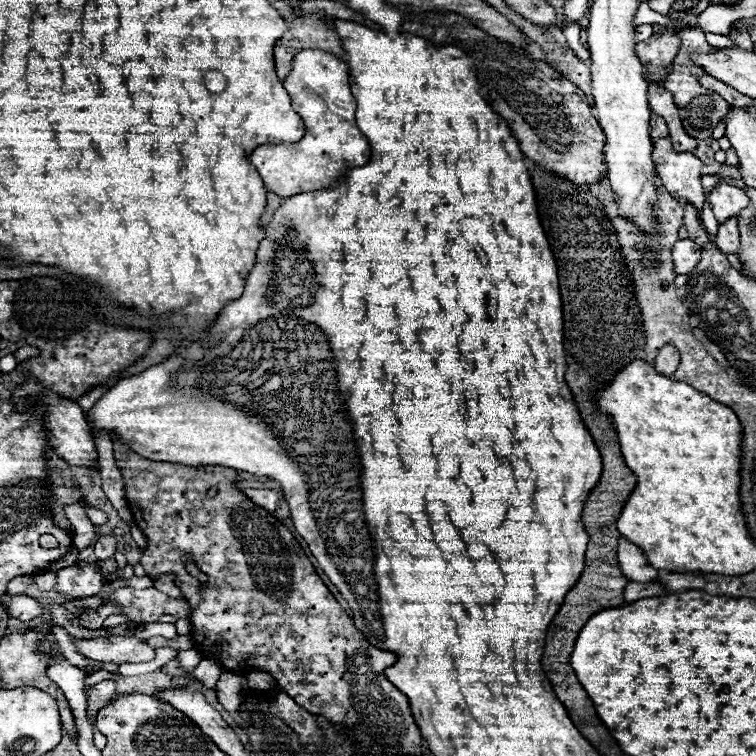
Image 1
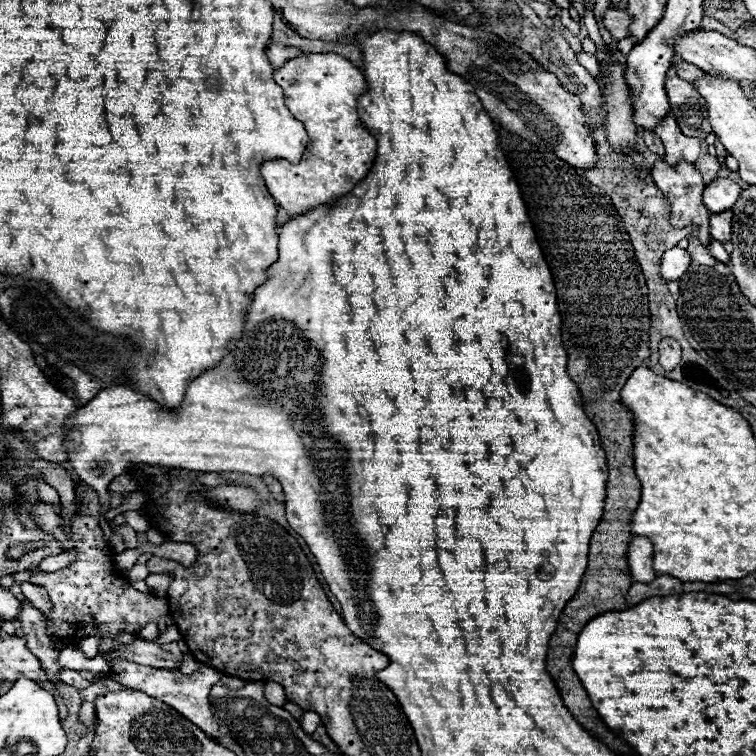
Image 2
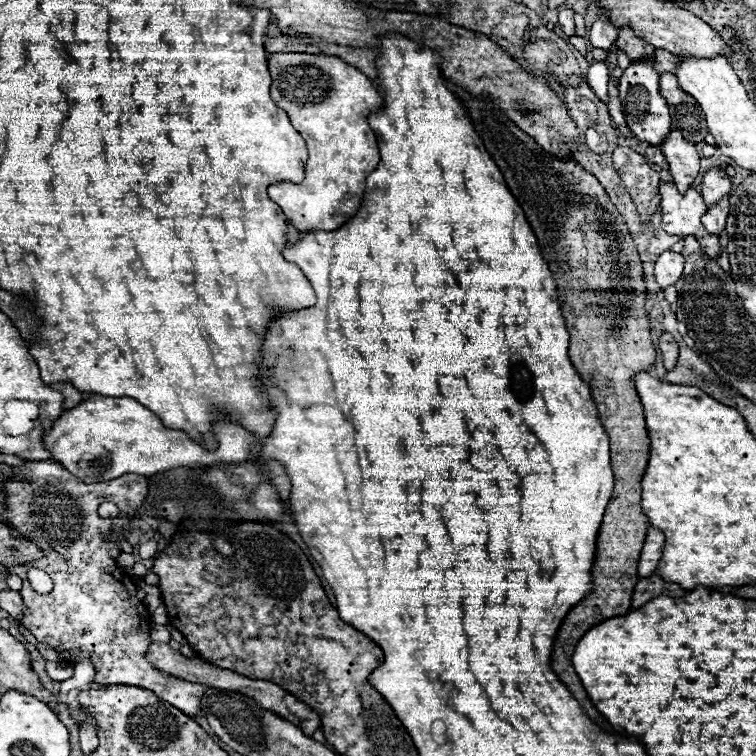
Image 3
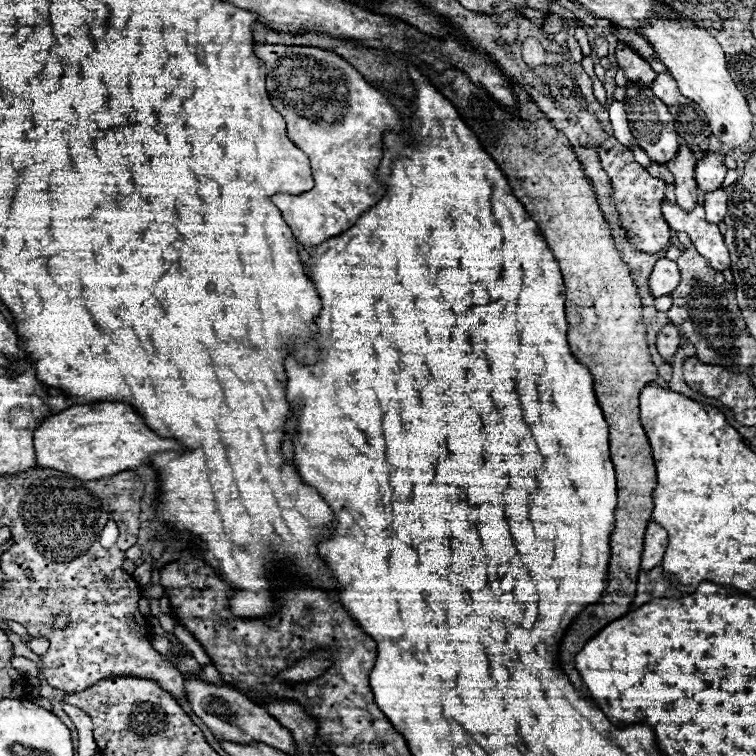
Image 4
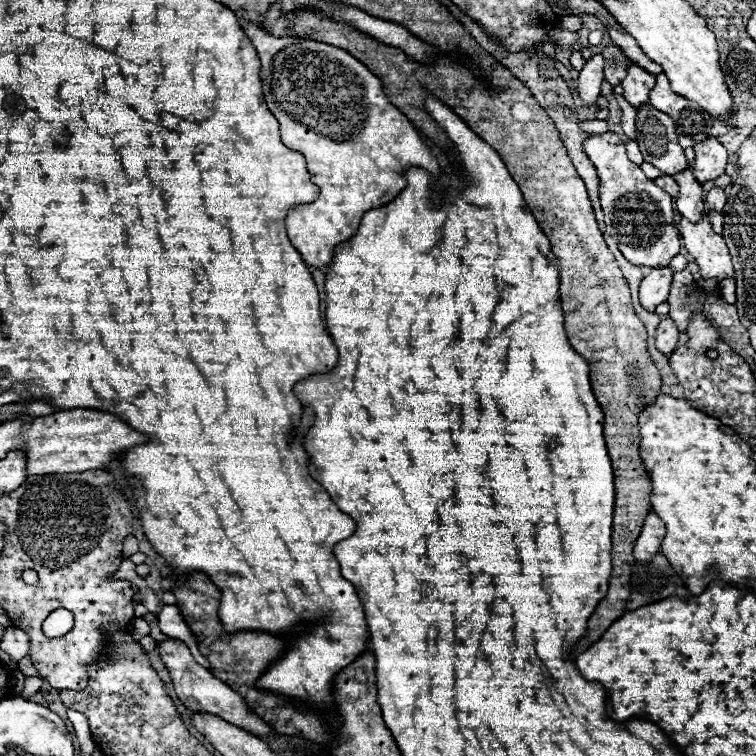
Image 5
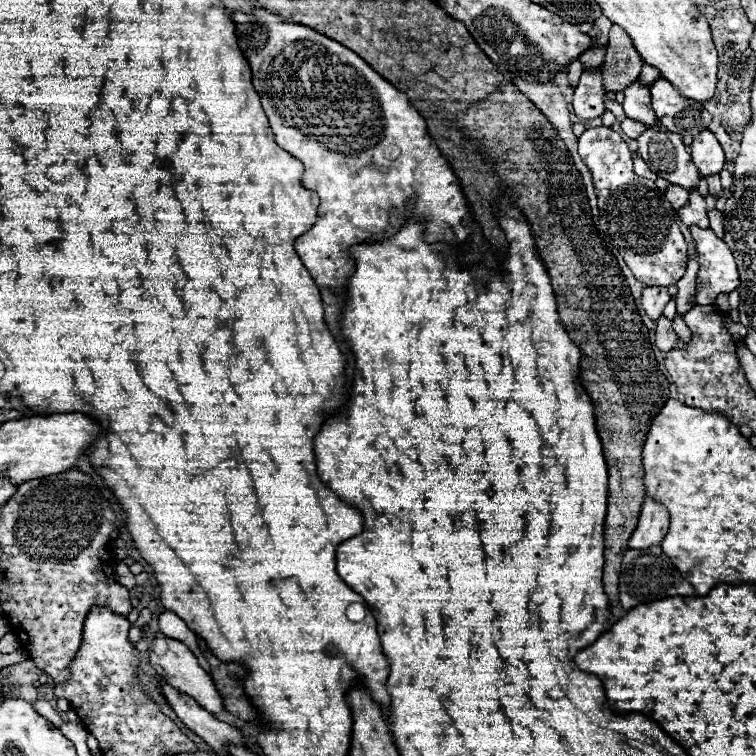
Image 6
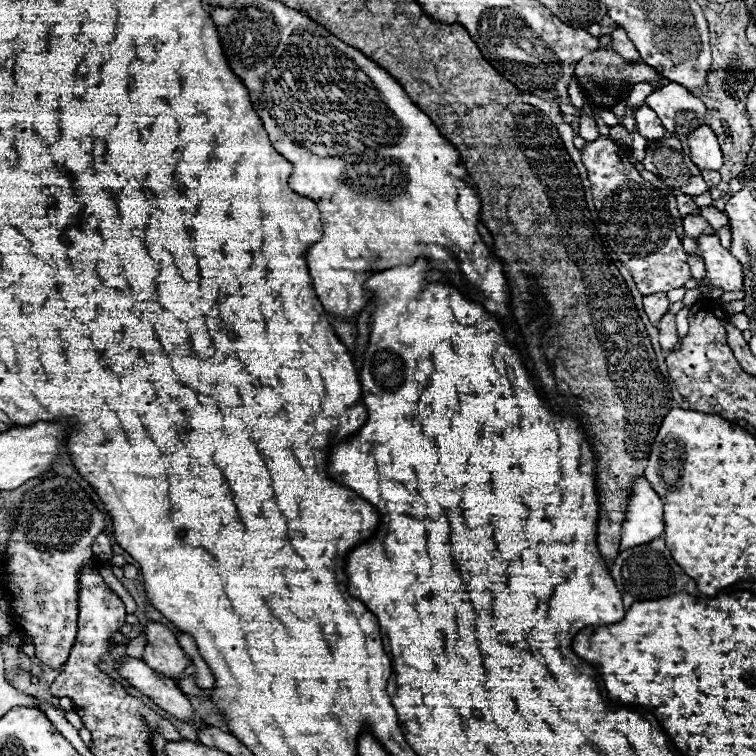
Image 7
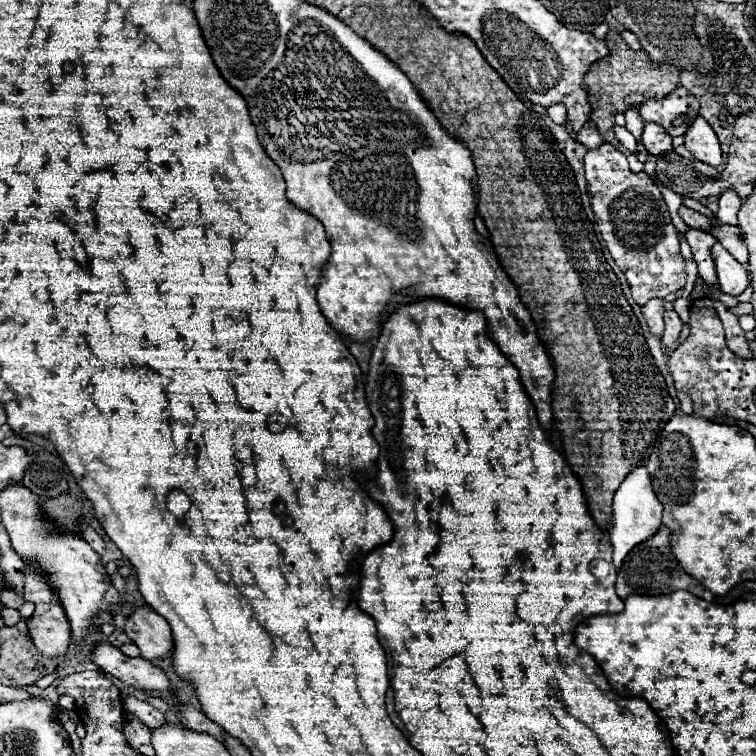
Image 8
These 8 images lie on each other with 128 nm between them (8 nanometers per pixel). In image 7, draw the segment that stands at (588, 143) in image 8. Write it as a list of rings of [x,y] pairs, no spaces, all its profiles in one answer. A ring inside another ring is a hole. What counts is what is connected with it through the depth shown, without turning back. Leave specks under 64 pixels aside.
[[[572,78],[568,92],[570,92],[572,104],[574,104],[578,110],[582,110],[582,106],[584,106],[584,94],[582,94],[582,88],[580,88],[580,84],[576,82],[576,78]],[[582,116],[578,134],[580,134],[580,136],[586,140],[586,142],[592,142],[596,136],[600,136],[598,126],[596,126],[596,122],[594,122],[594,118],[592,118],[592,116]]]

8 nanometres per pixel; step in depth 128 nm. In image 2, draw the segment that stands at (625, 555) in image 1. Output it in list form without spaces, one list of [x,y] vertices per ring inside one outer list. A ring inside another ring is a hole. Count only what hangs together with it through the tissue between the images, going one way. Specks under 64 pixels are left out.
[[[634,536],[632,546],[628,548],[628,564],[634,580],[648,582],[656,578],[656,572],[652,568],[654,560],[654,544],[644,536]]]

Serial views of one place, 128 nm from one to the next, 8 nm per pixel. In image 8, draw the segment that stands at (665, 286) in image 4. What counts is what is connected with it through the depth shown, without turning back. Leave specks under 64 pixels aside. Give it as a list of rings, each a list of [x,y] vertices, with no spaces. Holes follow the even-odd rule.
[[[648,300],[648,304],[642,306],[642,314],[650,326],[650,332],[656,336],[656,338],[662,338],[664,334],[664,320],[662,320],[662,314],[664,314],[664,308],[662,308],[662,300]]]

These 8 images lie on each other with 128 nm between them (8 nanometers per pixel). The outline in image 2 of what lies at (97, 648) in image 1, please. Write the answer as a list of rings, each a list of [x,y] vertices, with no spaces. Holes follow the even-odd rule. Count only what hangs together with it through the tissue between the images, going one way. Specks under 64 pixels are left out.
[[[134,640],[120,648],[120,656],[124,660],[130,660],[130,662],[136,662],[142,666],[150,666],[150,668],[162,668],[162,670],[178,670],[180,668],[176,658],[170,652],[162,650],[162,646],[156,642]]]

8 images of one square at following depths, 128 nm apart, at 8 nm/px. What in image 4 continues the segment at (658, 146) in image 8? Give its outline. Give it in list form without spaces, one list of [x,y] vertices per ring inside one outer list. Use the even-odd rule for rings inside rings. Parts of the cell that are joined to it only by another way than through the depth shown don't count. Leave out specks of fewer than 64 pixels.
[[[618,44],[616,60],[618,60],[618,66],[626,74],[626,80],[632,82],[632,84],[638,84],[640,88],[650,86],[654,82],[654,78],[658,76],[646,60],[642,60],[632,48],[628,48],[624,44]]]

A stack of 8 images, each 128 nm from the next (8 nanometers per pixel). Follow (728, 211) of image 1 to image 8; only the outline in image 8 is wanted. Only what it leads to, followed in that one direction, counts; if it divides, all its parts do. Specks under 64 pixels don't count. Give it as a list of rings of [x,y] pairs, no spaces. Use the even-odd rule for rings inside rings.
[[[696,118],[690,128],[684,134],[684,146],[692,152],[692,156],[704,164],[720,166],[722,154],[720,154],[720,142],[712,130],[712,126],[704,118]]]

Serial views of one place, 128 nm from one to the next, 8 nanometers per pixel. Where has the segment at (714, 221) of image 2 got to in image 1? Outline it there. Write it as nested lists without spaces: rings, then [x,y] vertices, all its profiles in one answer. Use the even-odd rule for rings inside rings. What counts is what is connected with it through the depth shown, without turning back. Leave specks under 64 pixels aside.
[[[730,216],[726,222],[718,224],[718,234],[716,234],[716,246],[724,254],[736,254],[738,250],[738,224],[736,218]]]

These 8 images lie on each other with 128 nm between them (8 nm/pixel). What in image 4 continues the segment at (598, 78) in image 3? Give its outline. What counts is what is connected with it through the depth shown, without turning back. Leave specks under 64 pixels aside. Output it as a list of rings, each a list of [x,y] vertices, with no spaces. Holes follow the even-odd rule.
[[[612,100],[610,106],[608,106],[608,114],[610,114],[612,128],[614,128],[614,136],[620,138],[622,144],[624,144],[628,150],[632,150],[634,138],[632,138],[632,134],[630,134],[630,130],[628,130],[628,120],[626,120],[626,112],[624,112],[622,104],[616,102],[616,100]]]

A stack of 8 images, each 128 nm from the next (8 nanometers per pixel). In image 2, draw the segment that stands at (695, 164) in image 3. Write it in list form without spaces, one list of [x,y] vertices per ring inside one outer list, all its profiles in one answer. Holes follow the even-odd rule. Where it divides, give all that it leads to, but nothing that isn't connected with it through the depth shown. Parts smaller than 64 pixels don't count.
[[[670,114],[654,128],[654,132],[664,142],[666,162],[670,166],[678,166],[682,160],[686,160],[688,164],[696,164],[700,156],[700,140],[684,136]]]

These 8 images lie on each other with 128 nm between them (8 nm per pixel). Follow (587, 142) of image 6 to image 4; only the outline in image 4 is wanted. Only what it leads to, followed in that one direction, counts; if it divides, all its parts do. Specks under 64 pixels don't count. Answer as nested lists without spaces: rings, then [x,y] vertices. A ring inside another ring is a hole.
[[[608,136],[604,142],[596,146],[602,168],[606,170],[610,182],[612,182],[612,202],[616,206],[616,212],[620,216],[620,226],[626,232],[628,242],[634,246],[634,250],[646,252],[646,254],[658,254],[660,250],[670,248],[672,230],[666,224],[662,216],[662,202],[666,200],[666,184],[662,180],[656,180],[650,176],[636,160],[634,154],[622,146],[614,136]]]

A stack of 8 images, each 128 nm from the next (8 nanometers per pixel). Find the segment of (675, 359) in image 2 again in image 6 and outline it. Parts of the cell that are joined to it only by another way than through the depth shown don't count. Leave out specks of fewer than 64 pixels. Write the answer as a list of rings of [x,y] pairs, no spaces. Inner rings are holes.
[[[662,316],[658,320],[658,328],[656,328],[656,346],[662,352],[668,352],[668,350],[672,350],[676,346],[676,342],[678,342],[678,336],[676,336],[676,332],[672,328],[672,320]]]

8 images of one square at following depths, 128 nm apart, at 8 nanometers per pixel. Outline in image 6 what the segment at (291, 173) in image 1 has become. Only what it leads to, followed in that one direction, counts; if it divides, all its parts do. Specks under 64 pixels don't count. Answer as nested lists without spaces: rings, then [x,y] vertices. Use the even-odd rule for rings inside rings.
[[[256,6],[252,12],[254,14],[232,12],[238,48],[252,68],[252,82],[270,120],[276,144],[304,164],[300,182],[304,188],[314,190],[320,196],[316,224],[294,242],[294,248],[314,282],[320,288],[328,288],[334,296],[346,296],[348,278],[356,270],[350,248],[368,240],[388,240],[406,220],[426,222],[426,242],[446,242],[452,246],[468,244],[474,220],[460,180],[446,156],[442,156],[432,142],[424,118],[412,108],[408,96],[388,84],[388,80],[374,72],[360,60],[360,56],[340,46],[336,40],[266,8]],[[408,202],[414,206],[406,214]]]

